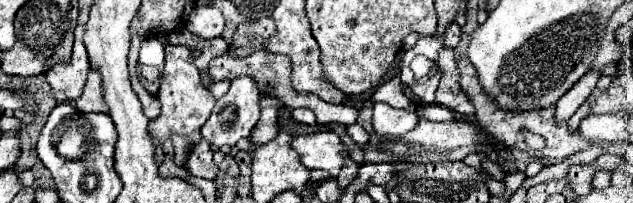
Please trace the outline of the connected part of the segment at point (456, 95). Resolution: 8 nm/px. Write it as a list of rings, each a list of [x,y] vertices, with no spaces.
[[[440,48],[436,64],[442,72],[442,80],[436,90],[436,104],[458,114],[474,114],[470,100],[466,98],[466,94],[460,90],[460,84],[458,84],[458,68],[454,62],[454,50]]]

